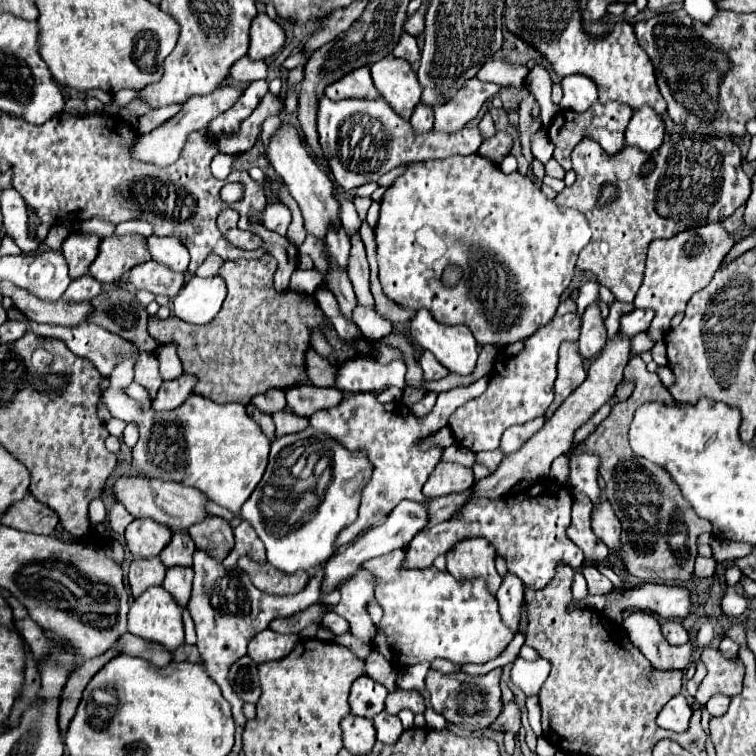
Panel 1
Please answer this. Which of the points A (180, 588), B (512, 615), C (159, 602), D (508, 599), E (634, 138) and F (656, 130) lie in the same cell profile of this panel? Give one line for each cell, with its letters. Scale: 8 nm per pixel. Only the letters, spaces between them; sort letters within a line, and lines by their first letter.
A
B D
C
E F

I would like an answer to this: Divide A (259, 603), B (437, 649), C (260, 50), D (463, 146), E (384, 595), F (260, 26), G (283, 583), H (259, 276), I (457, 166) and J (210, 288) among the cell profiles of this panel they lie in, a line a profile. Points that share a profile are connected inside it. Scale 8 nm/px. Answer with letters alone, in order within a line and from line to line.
A
B E
C F
D
G
H
I
J

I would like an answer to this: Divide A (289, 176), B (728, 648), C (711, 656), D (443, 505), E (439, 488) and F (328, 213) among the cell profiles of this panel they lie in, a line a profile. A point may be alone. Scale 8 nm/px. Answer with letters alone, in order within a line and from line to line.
A F
B
C
D
E

